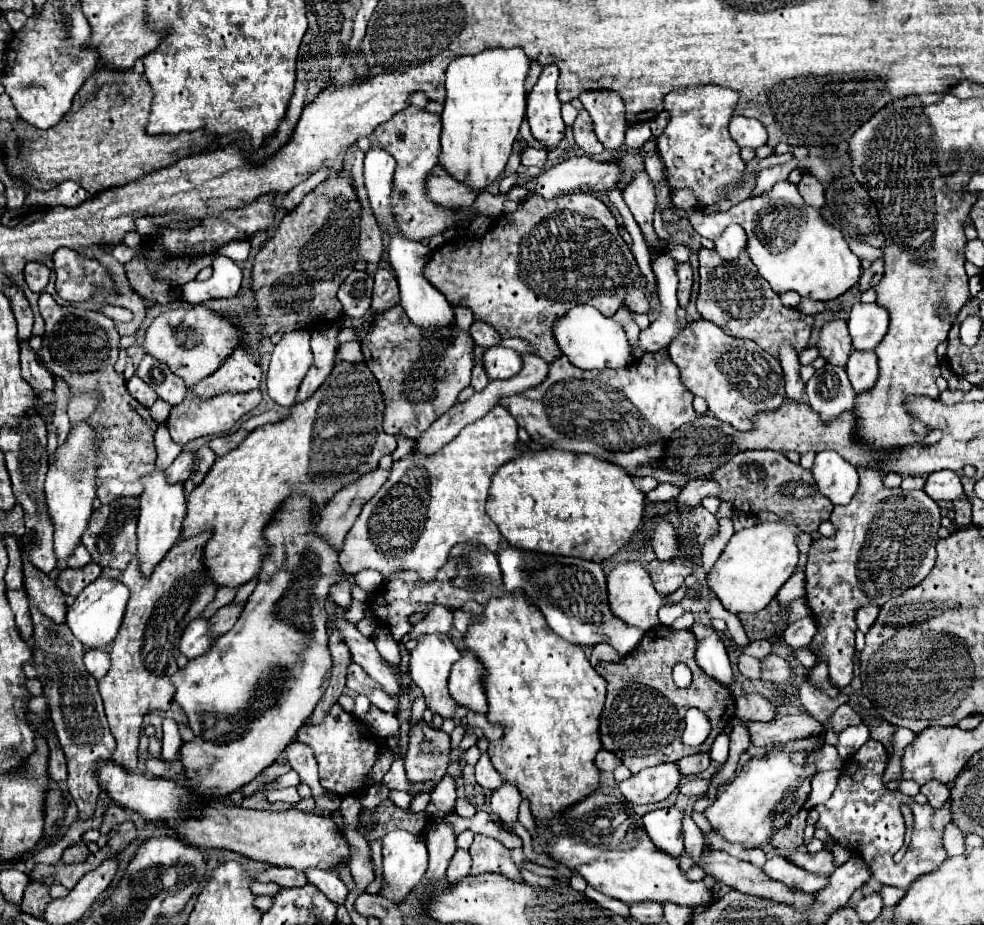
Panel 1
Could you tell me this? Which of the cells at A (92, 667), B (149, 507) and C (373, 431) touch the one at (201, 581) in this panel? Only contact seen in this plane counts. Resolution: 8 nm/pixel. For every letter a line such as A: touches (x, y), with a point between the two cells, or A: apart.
A: touches (109, 665)
B: touches (156, 564)
C: touches (203, 554)

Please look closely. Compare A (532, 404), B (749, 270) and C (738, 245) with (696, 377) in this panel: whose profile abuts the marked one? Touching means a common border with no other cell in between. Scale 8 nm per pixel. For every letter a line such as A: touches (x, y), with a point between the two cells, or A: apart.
A: touches (679, 372)
B: touches (740, 337)
C: apart

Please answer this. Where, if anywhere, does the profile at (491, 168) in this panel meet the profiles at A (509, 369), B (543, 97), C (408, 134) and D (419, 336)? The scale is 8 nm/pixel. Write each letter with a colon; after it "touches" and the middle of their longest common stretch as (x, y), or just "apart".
A: apart
B: touches (525, 107)
C: touches (439, 139)
D: apart

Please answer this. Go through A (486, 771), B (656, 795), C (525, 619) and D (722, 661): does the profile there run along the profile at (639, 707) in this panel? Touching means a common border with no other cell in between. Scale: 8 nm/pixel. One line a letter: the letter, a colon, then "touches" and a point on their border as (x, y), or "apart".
A: apart
B: touches (653, 765)
C: touches (603, 705)
D: touches (702, 669)

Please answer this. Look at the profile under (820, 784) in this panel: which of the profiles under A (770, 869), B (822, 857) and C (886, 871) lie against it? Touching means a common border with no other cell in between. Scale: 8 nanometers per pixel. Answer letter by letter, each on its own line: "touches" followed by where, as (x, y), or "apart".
A: apart
B: apart
C: touches (832, 792)

